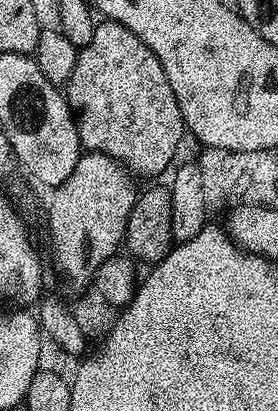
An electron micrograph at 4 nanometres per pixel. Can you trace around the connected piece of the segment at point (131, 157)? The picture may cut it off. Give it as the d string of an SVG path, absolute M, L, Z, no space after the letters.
M121 23L95 24L90 43L76 52L66 98L76 116L81 148L110 156L136 177L160 175L173 166L172 158L186 138L174 89L170 89L158 57Z

